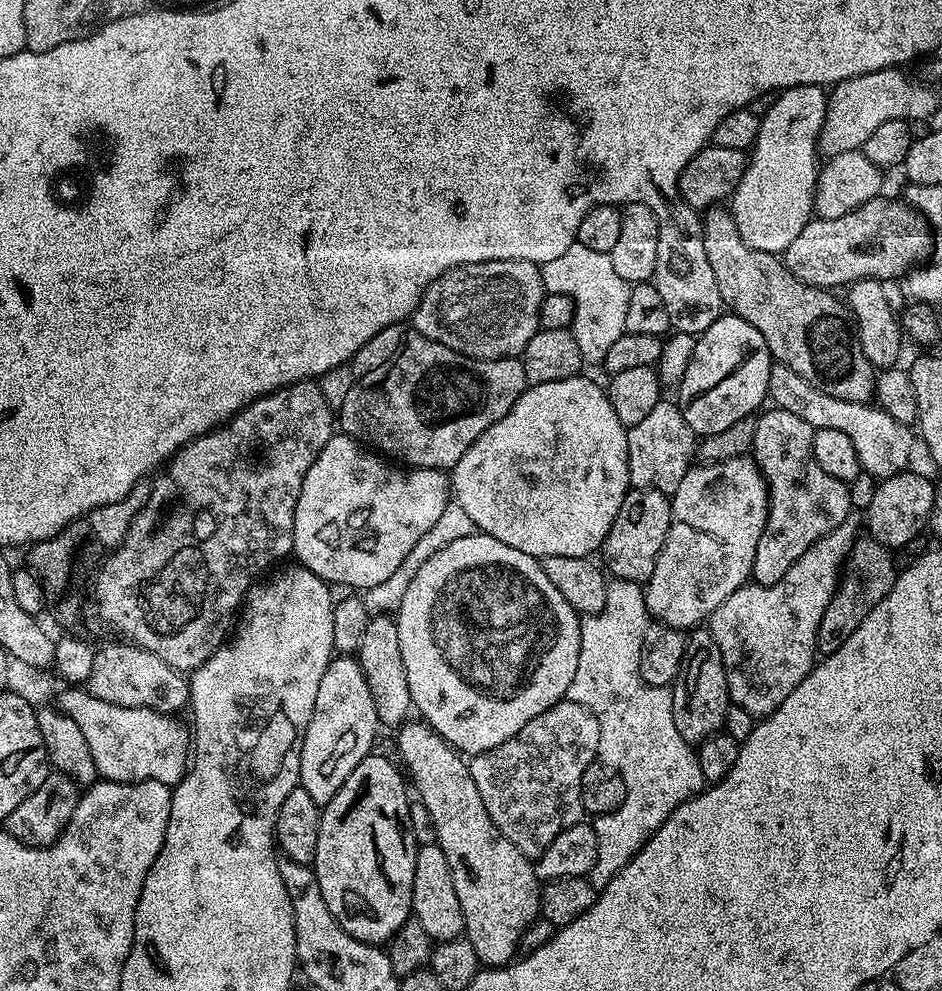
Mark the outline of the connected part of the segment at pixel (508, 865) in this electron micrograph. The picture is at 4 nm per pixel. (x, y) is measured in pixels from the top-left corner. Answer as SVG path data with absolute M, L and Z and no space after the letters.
M412 718L401 724L395 736L396 748L404 759L403 767L411 779L412 776L416 779L415 795L430 812L437 831L436 843L446 854L446 862L450 862L454 890L458 894L464 915L464 936L470 946L474 946L474 954L478 954L481 965L490 968L505 967L517 955L523 932L541 915L542 882L536 876L533 861L524 856L522 850L518 850L518 846L514 846L514 842L510 842L510 838L506 838L502 830L498 830L498 826L494 826L490 814L486 814L482 794L478 794L478 786L474 786L474 778L470 778L468 760L461 753L420 718Z

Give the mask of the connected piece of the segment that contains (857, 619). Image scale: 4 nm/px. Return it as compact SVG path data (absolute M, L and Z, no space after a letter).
M857 539L856 545L844 560L844 567L840 569L840 583L836 585L836 593L832 595L830 606L826 606L826 614L822 614L820 629L816 631L816 646L821 653L827 654L842 646L842 642L850 638L850 634L854 634L858 626L862 626L862 618L866 618L866 614L870 614L870 610L874 610L874 606L878 606L878 602L886 598L886 594L890 594L898 575L898 567L896 568L895 562L892 561L892 556L893 553L889 549L874 539Z

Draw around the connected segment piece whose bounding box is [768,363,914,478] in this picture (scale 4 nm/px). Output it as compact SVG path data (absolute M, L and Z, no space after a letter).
M773 363L770 370L768 400L775 407L790 410L790 414L810 422L810 426L814 429L842 430L842 434L846 434L850 438L854 450L858 450L858 462L867 475L869 472L870 475L876 476L875 478L885 478L892 476L895 472L903 472L909 467L908 459L912 456L912 436L914 440L913 429L907 424L890 418L890 414L886 414L875 403L863 404L857 400L834 398L834 394L826 394L826 390L818 390L818 386L810 386L810 382L806 382L806 378L802 378L802 374L794 374L794 370L790 370L790 366L777 363Z

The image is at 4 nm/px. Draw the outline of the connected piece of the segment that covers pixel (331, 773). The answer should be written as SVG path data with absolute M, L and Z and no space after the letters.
M337 655L329 662L326 674L322 674L318 698L314 698L314 710L310 714L310 726L306 726L306 734L302 738L299 787L304 788L316 804L328 804L330 798L334 798L334 794L342 790L342 782L350 778L354 766L358 766L358 762L362 762L362 758L373 751L376 731L381 731L381 728L378 710L374 710L374 698L370 698L370 686L366 686L366 674L362 674L359 659L351 655Z

